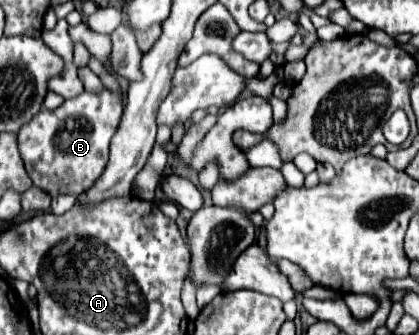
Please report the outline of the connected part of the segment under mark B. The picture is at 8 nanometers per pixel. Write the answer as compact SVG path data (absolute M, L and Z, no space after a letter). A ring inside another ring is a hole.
M104 90L102 94L82 92L56 110L40 110L17 134L19 152L34 186L44 190L50 198L86 192L100 178L108 162L110 140L120 118L122 100L110 90Z

